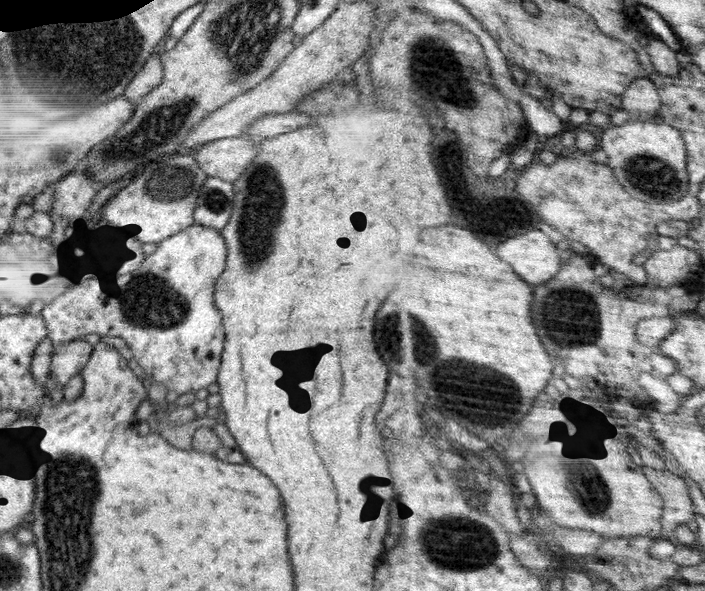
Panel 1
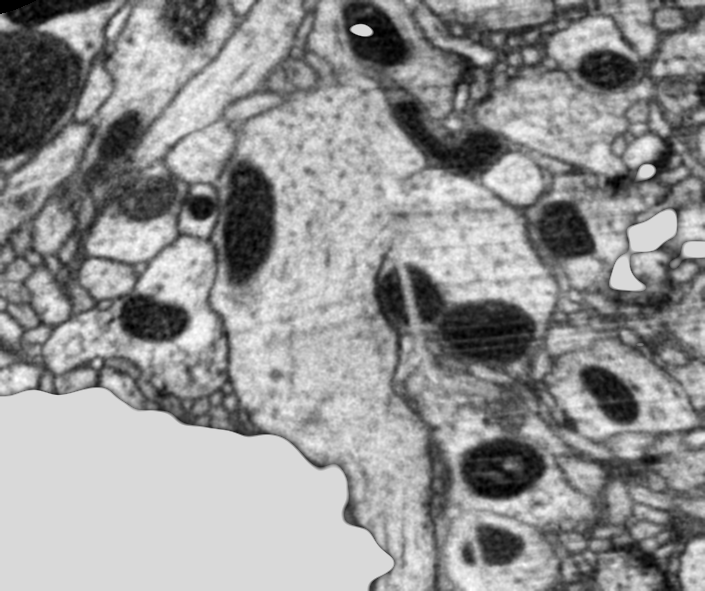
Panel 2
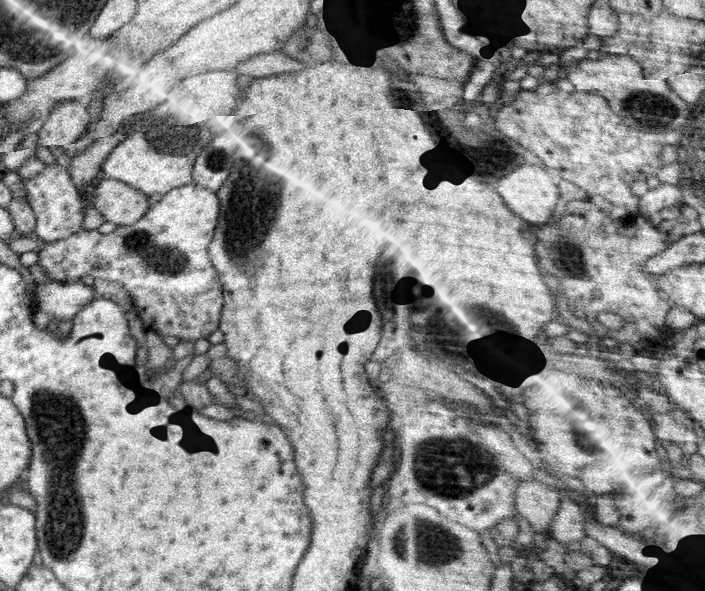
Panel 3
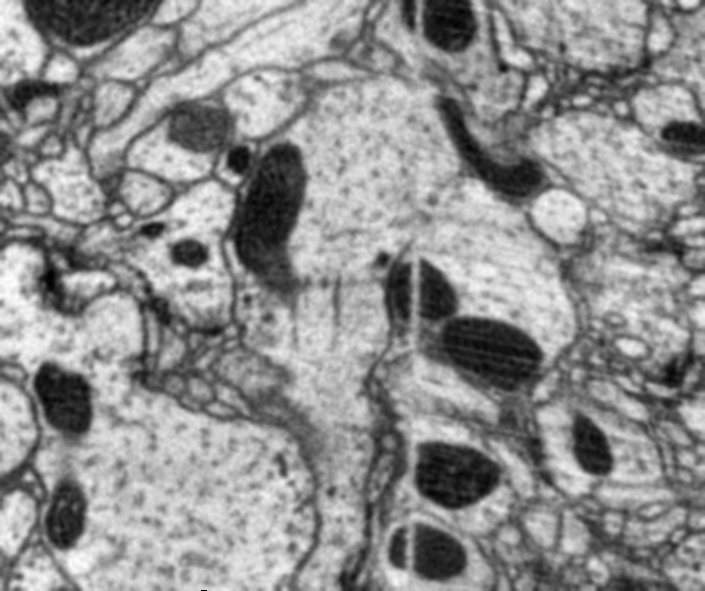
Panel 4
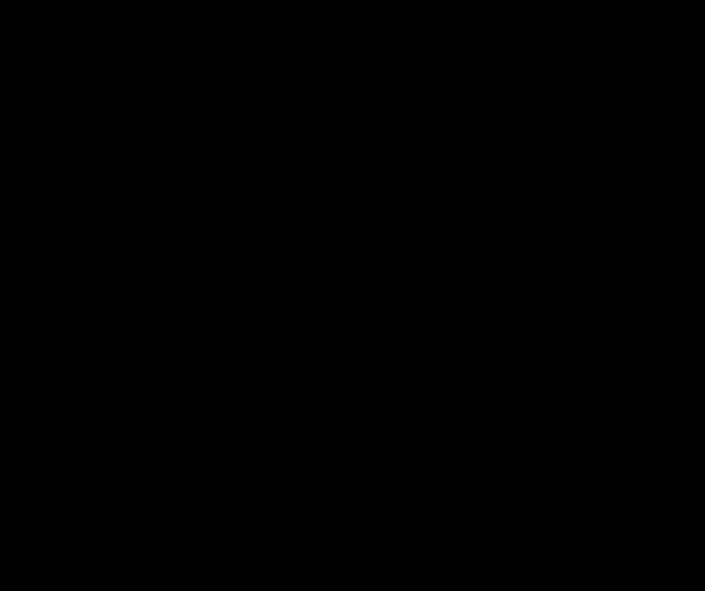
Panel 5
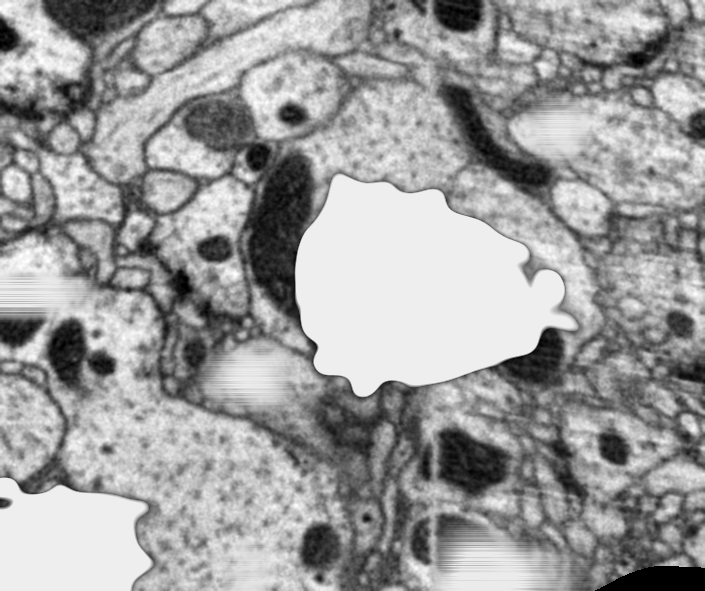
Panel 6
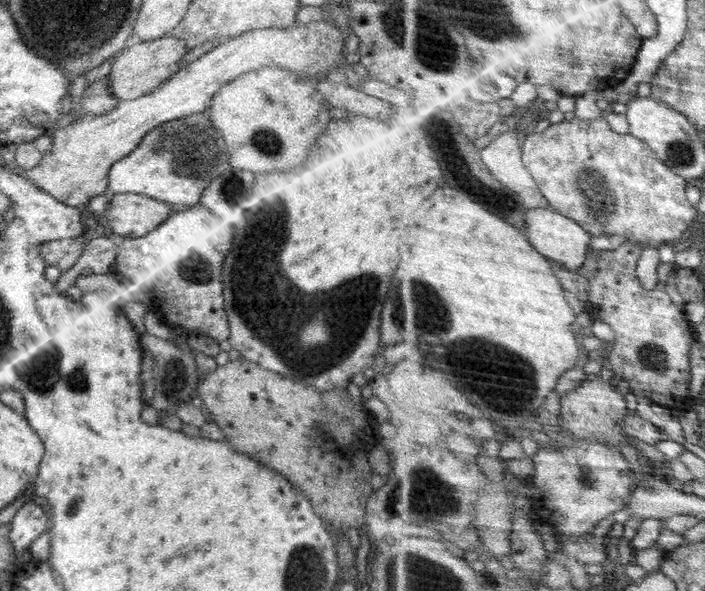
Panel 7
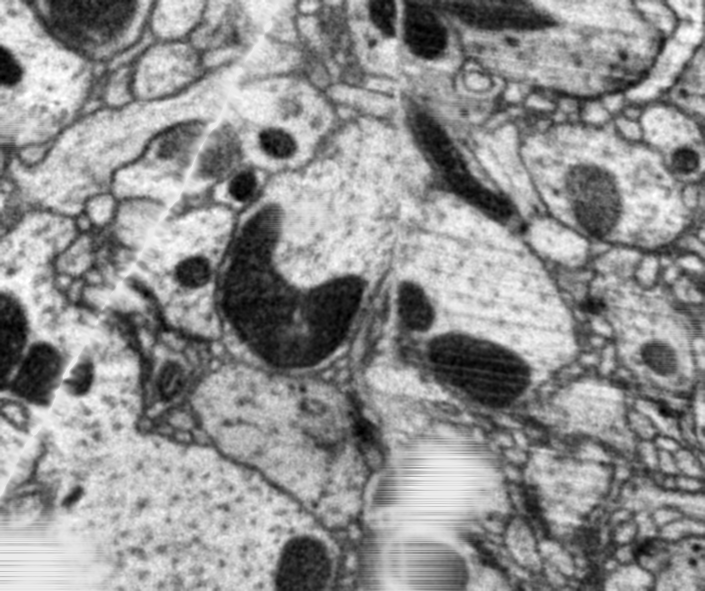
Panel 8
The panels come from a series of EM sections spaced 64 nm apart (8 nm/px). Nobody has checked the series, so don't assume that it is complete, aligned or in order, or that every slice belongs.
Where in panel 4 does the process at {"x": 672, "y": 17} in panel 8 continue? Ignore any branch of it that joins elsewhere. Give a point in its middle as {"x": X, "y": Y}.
{"x": 664, "y": 35}

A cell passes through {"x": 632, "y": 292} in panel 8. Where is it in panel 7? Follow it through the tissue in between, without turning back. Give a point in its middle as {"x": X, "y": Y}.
{"x": 653, "y": 351}

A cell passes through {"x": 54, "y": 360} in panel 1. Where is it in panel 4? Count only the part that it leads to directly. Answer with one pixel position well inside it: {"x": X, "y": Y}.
{"x": 83, "y": 284}

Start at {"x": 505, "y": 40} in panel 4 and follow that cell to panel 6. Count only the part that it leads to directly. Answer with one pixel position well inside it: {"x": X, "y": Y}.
{"x": 512, "y": 48}

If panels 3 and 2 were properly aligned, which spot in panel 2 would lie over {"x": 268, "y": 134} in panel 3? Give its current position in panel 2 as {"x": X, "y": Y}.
{"x": 262, "y": 172}

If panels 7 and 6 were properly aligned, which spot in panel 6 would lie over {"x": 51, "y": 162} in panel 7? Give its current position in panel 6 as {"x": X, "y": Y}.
{"x": 89, "y": 139}

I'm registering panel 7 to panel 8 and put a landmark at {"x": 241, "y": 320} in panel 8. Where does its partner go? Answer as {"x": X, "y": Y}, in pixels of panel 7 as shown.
{"x": 251, "y": 321}

